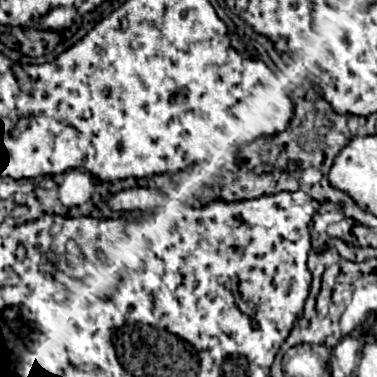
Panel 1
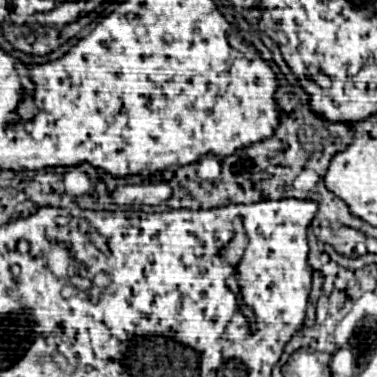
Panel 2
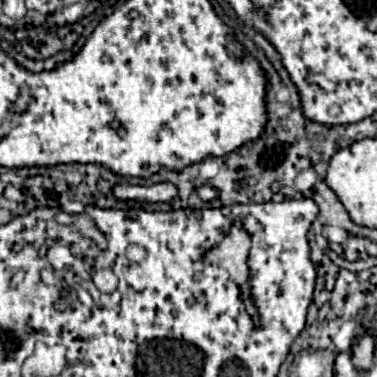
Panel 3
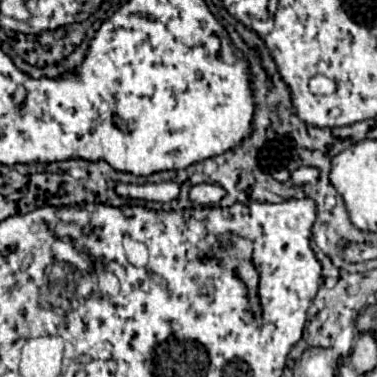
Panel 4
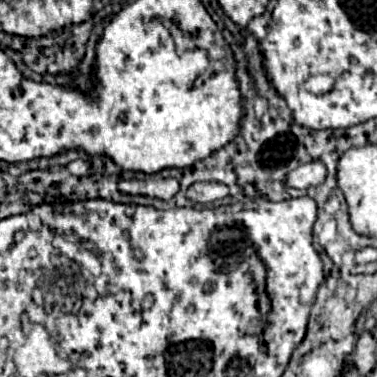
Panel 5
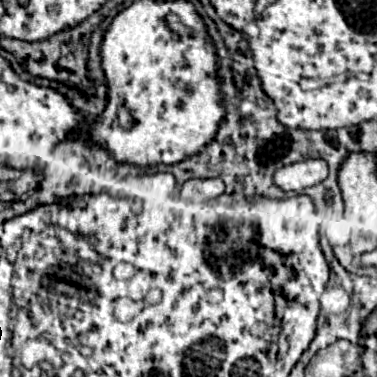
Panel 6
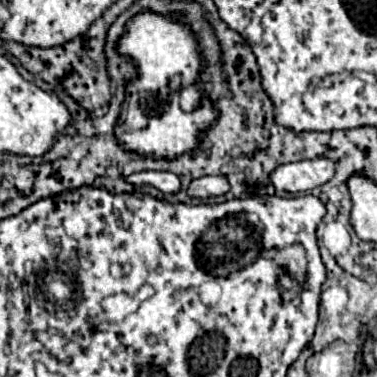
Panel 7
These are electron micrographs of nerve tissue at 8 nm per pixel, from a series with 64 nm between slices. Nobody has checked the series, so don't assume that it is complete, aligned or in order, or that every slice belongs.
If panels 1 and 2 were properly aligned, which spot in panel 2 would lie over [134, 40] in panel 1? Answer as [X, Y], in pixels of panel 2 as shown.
[137, 35]

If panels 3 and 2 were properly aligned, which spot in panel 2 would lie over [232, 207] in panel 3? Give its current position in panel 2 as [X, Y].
[232, 207]

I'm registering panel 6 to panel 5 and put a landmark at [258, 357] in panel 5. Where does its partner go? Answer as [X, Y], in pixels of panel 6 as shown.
[263, 358]

